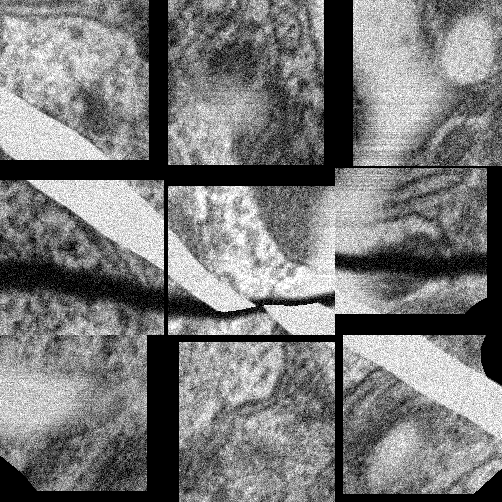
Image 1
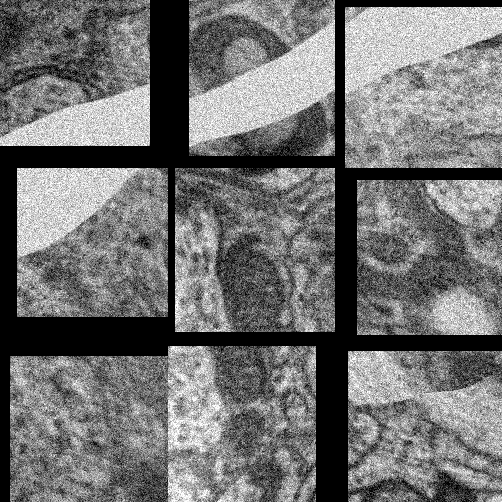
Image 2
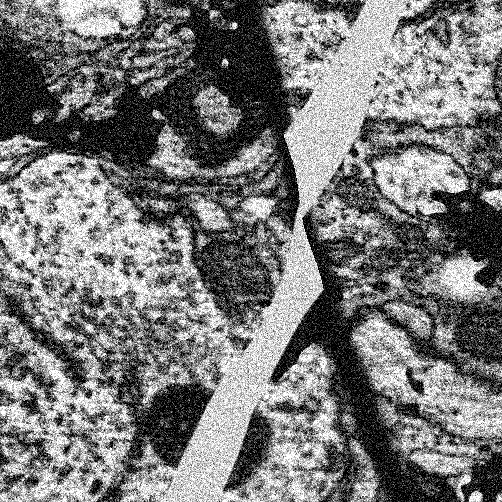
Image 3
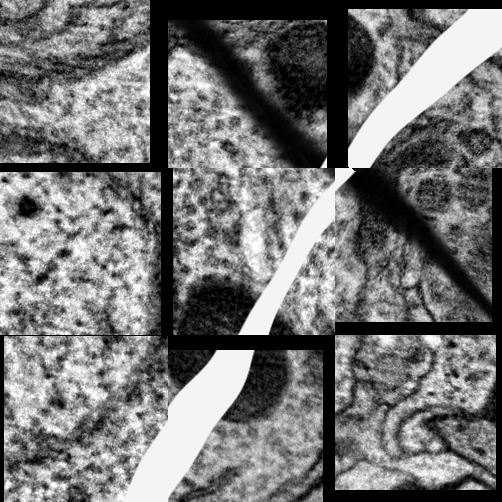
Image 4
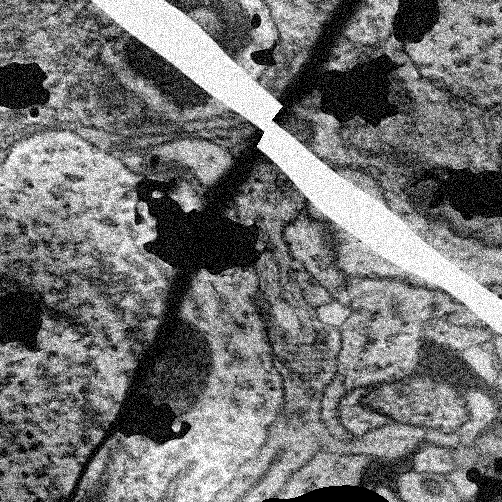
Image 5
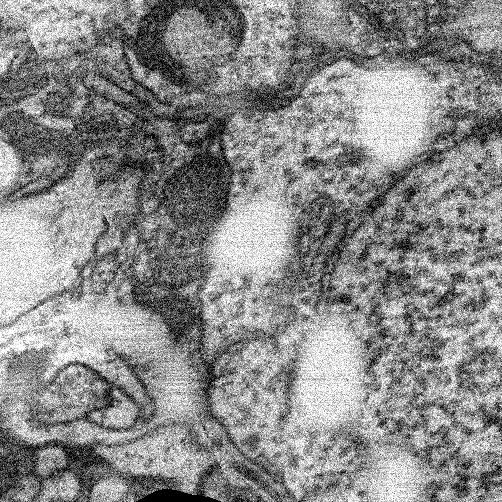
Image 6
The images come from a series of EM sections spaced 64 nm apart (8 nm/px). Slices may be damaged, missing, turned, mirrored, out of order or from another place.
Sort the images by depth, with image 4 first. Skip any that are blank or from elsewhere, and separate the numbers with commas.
4, 5, 3, 2, 1, 6

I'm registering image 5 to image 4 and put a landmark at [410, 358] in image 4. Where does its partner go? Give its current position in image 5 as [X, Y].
[319, 340]

